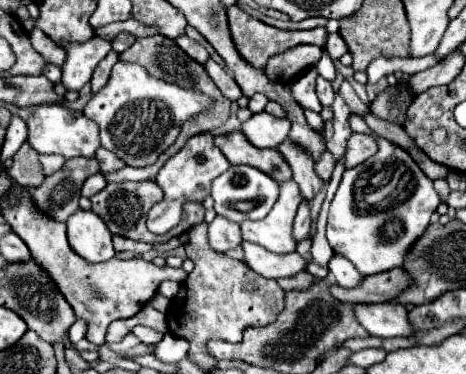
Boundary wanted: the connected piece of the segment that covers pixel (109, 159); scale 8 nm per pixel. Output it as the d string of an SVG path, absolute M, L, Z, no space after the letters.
M102 147L98 149L96 159L100 163L100 173L114 173L114 171L120 171L122 167L126 167L124 161L120 161L114 153L110 153L110 151L102 149Z

